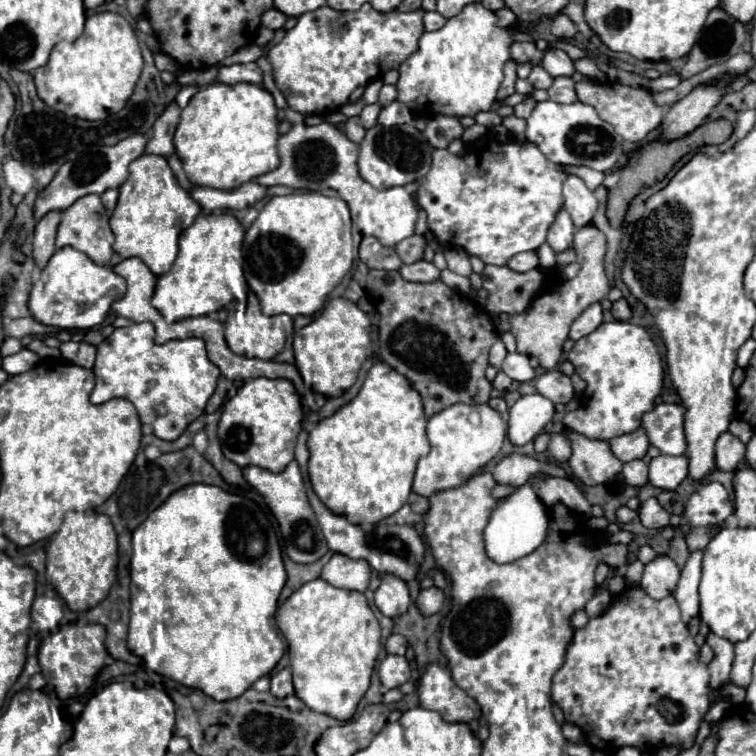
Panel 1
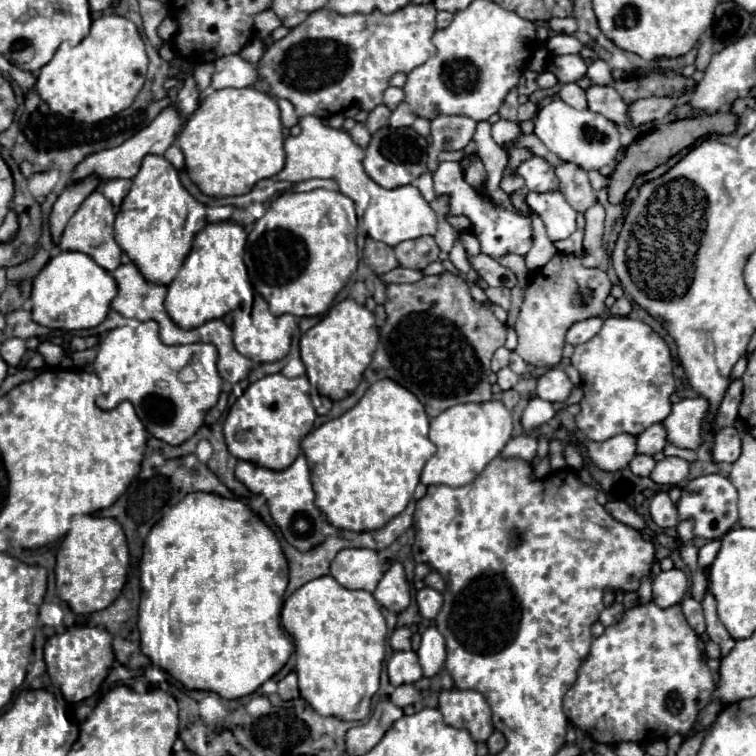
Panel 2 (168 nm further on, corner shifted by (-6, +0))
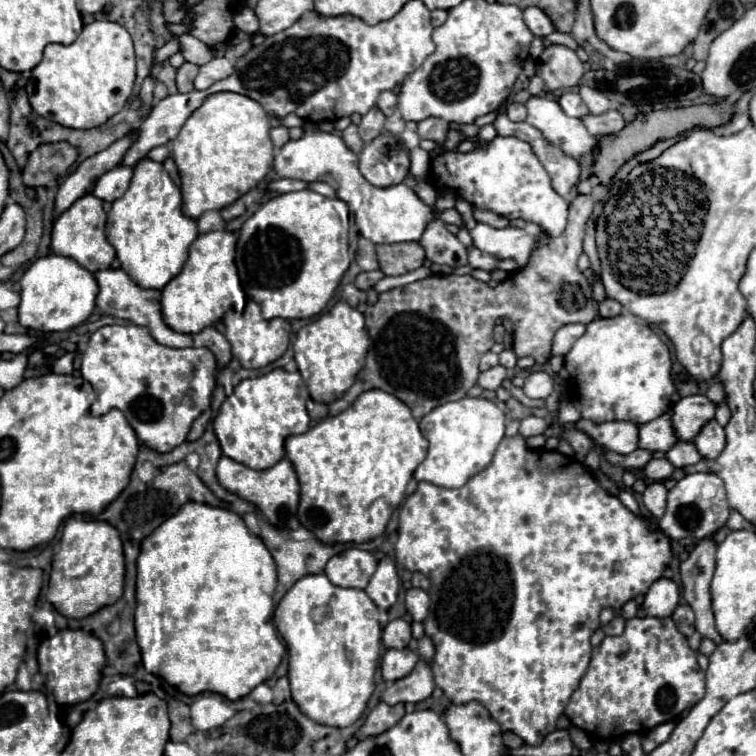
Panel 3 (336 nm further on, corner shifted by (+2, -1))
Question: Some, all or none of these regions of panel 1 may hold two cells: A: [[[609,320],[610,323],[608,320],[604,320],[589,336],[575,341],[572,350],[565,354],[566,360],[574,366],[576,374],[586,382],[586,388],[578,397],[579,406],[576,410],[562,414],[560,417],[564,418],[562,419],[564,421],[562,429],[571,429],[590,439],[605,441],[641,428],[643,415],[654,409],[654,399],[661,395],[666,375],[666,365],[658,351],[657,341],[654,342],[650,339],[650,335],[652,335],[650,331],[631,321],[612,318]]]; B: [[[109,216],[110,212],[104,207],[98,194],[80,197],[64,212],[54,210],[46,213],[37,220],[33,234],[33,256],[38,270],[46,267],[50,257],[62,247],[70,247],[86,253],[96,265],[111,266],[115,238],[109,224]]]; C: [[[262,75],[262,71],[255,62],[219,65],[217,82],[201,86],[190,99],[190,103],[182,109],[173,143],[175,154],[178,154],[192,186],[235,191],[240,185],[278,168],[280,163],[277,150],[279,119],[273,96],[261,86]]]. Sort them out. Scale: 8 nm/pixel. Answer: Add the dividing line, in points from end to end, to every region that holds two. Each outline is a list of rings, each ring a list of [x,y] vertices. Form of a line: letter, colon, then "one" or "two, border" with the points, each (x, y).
A: one
B: two, border (62, 212), (54, 239), (56, 249)
C: two, border (217, 82), (225, 84), (251, 82), (260, 85)

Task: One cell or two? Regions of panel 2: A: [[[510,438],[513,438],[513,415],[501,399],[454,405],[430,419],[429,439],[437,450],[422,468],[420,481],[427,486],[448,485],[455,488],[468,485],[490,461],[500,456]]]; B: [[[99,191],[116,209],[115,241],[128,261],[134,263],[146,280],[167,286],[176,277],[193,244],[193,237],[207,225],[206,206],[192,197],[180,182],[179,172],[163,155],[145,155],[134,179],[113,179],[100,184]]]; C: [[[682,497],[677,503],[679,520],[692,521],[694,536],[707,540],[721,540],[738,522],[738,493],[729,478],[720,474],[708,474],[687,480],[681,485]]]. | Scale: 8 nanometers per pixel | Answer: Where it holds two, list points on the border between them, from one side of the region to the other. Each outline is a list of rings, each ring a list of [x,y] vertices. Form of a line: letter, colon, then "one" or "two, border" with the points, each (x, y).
A: one
B: two, border (131, 179), (131, 185), (117, 209)
C: one

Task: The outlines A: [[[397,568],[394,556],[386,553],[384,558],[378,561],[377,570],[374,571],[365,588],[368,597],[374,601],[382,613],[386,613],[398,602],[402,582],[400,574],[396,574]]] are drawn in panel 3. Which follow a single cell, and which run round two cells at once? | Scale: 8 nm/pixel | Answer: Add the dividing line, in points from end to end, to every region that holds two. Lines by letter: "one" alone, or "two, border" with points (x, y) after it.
A: one

